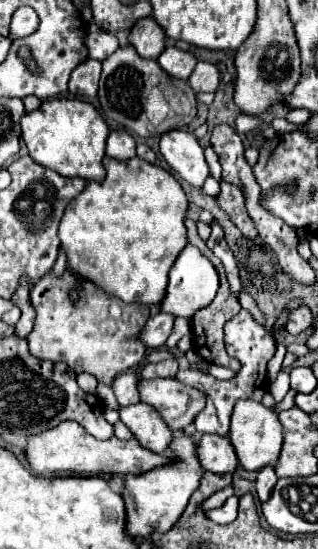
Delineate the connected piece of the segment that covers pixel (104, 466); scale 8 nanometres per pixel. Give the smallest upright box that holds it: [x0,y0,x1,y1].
[26,422,172,476]

